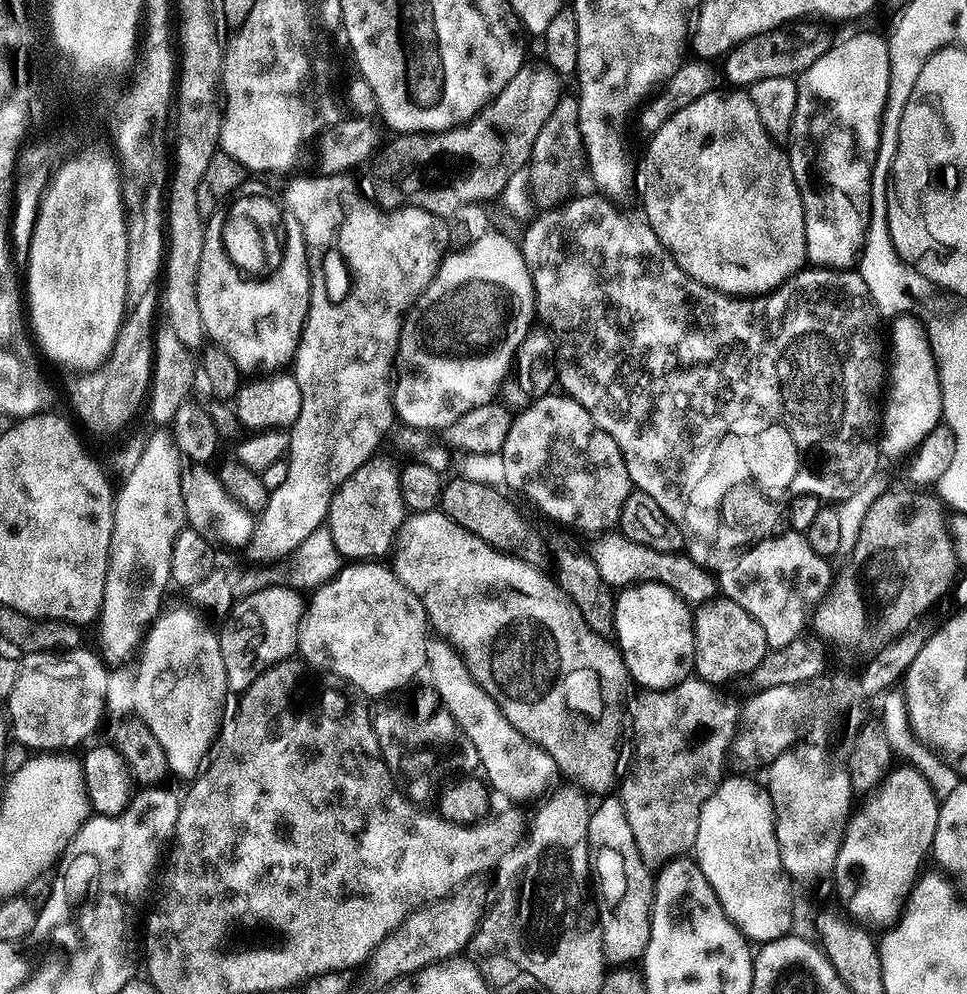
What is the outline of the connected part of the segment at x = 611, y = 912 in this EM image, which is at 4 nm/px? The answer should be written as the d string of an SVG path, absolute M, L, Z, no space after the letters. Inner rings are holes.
M618 798L601 800L604 801L597 808L595 805L591 809L592 817L588 823L588 850L590 868L594 873L594 892L598 897L600 937L604 943L605 961L612 966L628 966L633 963L631 960L639 961L643 957L646 946L650 942L654 876L649 865L644 863L642 854L638 854L638 846L634 842L634 833L630 831L630 822L626 822L624 804Z

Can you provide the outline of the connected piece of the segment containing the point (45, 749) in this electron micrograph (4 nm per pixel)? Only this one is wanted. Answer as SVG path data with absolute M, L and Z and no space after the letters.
M83 647L74 648L71 650L61 650L59 652L29 652L21 659L20 669L18 670L18 682L14 682L14 690L6 698L8 704L7 715L10 717L10 732L20 744L25 744L26 747L32 748L28 750L39 750L41 753L48 754L53 750L72 750L68 748L76 748L99 724L100 719L104 716L104 703L108 700L108 672L104 669L105 661L99 655L95 656L92 652L84 652Z

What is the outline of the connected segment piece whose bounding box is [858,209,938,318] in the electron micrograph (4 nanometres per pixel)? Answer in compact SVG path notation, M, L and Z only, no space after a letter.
M871 209L868 233L864 240L864 247L860 251L858 271L866 282L866 289L869 290L870 298L879 315L884 318L895 318L915 313L917 311L915 308L919 304L934 303L938 287L933 281L933 277L923 272L923 269L919 269L920 262L908 259L908 256L896 250L894 242L884 242L884 240L891 240L891 238L882 236L882 240L878 240L878 244L876 244L876 212Z

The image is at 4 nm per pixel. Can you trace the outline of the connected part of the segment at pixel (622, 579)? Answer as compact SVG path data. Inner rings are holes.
M609 530L597 535L596 549L590 555L598 566L600 577L616 590L623 590L634 584L665 584L674 590L690 606L699 606L713 599L718 592L718 580L707 568L698 566L683 551L659 552L650 546L642 546L638 542L630 542L630 538L621 536L619 531Z

